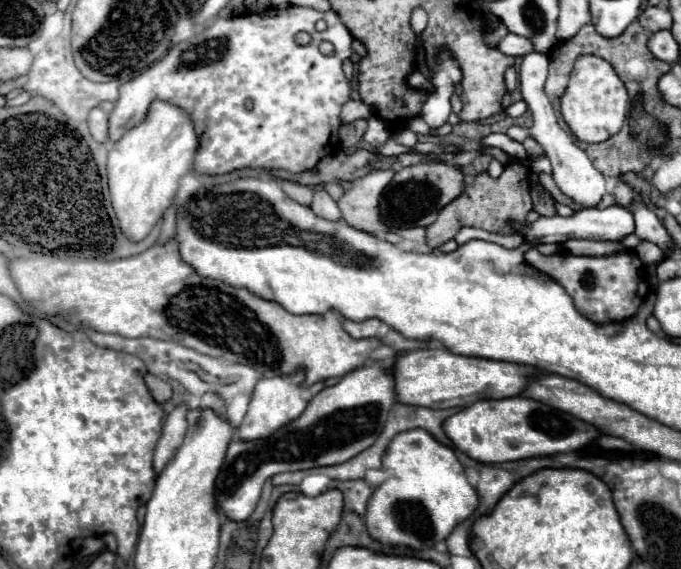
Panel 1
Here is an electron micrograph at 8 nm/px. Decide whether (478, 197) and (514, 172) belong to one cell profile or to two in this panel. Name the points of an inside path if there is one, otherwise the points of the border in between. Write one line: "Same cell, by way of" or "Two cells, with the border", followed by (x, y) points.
Same cell, by way of (476, 195), (494, 187)

